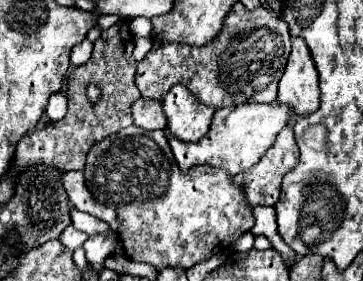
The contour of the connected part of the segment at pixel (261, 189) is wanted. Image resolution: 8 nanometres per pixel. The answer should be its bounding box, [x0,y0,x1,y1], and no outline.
[233,126,299,208]

